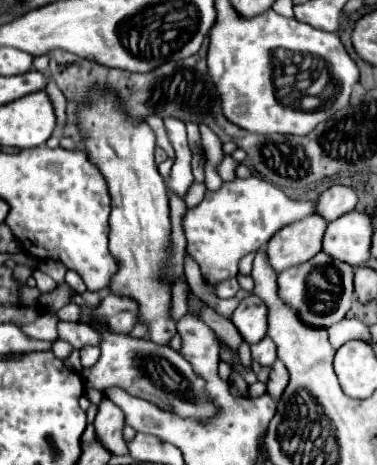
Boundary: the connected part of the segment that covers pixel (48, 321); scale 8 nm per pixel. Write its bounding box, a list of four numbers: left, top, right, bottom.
[22,311,59,341]

